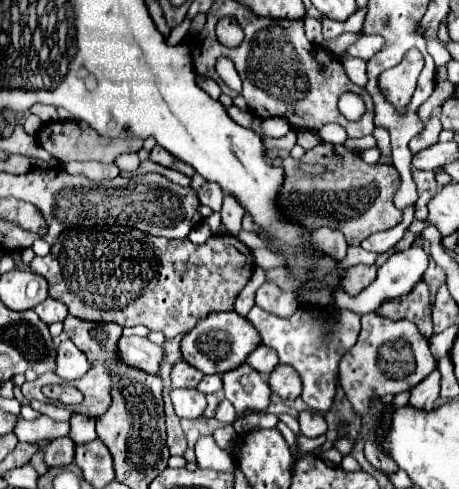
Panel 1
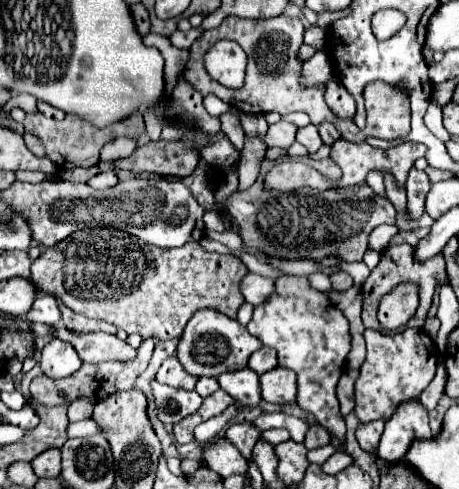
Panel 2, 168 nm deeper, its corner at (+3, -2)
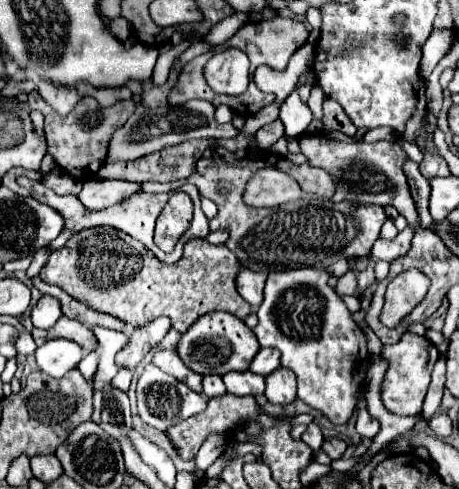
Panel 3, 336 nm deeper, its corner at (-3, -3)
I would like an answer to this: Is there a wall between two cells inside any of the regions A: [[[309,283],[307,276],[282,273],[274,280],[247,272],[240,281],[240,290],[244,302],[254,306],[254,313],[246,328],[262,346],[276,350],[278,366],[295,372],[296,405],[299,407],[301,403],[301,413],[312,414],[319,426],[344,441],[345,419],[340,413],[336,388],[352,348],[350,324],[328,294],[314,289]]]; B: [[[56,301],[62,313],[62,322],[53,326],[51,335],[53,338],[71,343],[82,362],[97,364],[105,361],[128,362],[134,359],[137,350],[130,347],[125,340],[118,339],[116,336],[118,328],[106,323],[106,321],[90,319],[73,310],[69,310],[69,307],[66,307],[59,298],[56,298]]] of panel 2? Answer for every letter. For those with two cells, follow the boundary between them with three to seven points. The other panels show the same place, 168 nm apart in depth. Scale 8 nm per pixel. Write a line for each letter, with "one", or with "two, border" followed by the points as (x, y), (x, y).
A: two, border (274, 280), (271, 294), (259, 305), (254, 306)
B: two, border (62, 322), (68, 329), (81, 333), (101, 330), (115, 335)

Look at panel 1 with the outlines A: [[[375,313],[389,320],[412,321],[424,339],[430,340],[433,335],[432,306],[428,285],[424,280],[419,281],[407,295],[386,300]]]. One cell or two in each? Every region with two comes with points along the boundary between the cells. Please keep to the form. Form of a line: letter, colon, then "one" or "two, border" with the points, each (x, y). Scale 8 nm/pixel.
A: one

